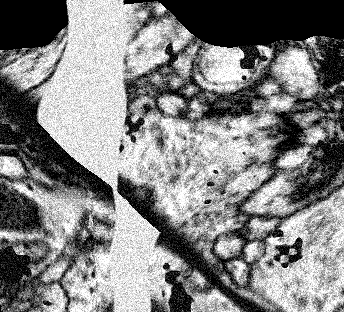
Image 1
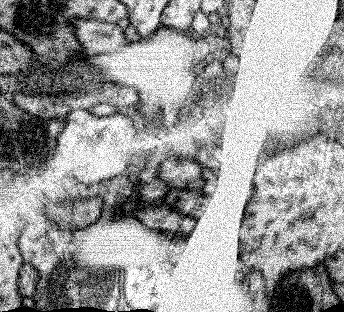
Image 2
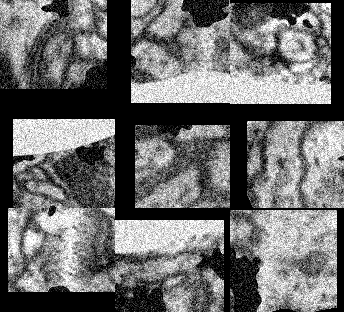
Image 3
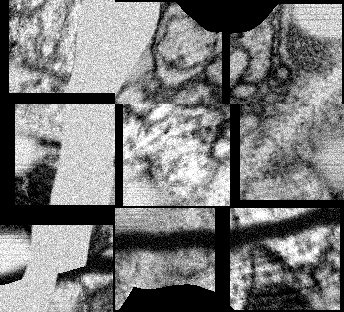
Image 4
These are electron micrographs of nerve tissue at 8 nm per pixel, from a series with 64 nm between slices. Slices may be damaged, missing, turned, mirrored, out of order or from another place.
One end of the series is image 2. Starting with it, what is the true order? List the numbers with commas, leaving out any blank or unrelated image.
2, 3, 4, 1

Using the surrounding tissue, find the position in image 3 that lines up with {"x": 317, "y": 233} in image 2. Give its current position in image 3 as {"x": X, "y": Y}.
{"x": 323, "y": 285}

